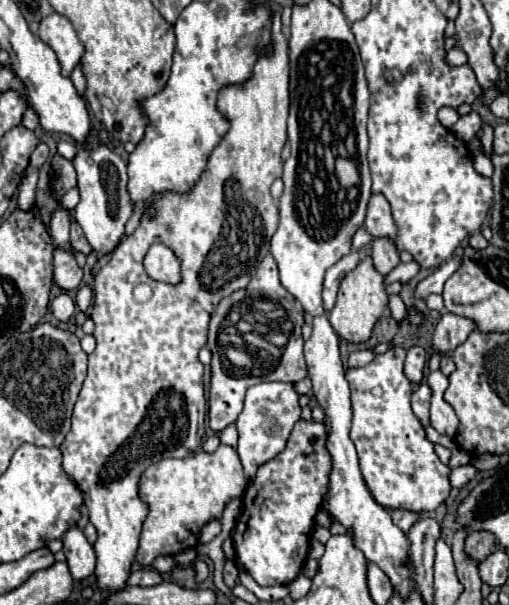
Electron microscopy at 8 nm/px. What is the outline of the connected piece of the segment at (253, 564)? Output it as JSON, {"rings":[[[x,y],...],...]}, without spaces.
{"rings":[[[299,420],[287,448],[277,458],[263,464],[255,480],[251,480],[243,496],[243,512],[237,518],[231,538],[237,562],[259,586],[289,584],[301,572],[309,552],[313,518],[327,494],[329,470],[331,458],[325,450],[325,426],[313,420]]]}

